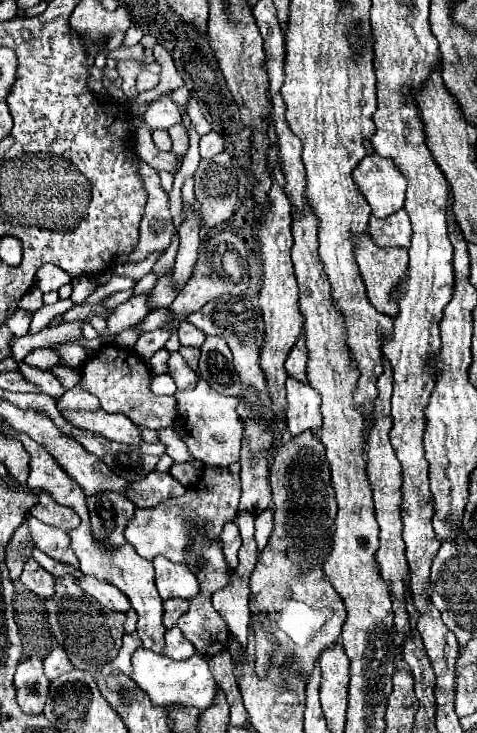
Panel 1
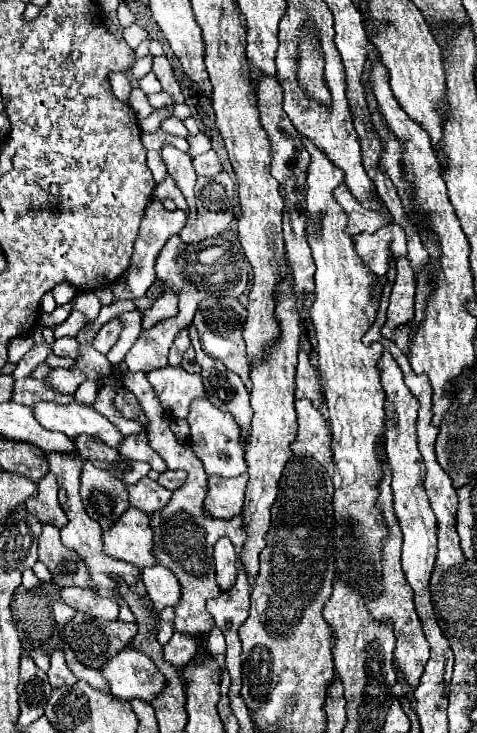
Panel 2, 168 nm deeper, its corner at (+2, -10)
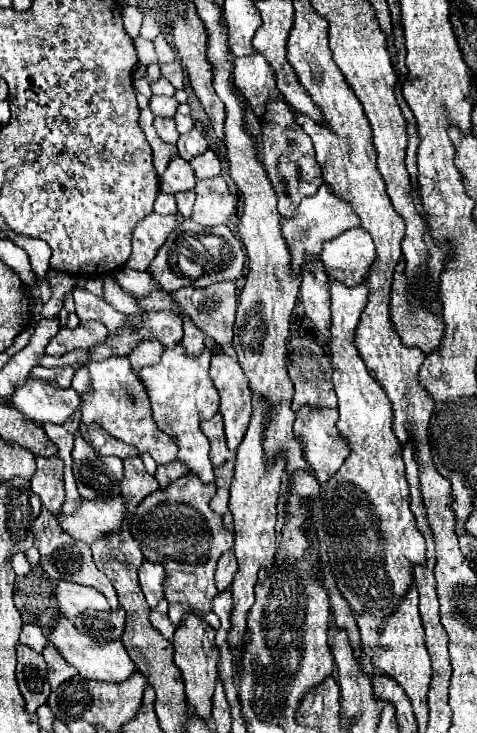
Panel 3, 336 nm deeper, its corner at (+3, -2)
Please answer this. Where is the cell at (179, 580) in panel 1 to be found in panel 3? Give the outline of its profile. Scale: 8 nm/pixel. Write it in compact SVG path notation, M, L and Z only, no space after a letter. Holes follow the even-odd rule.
M144 562L138 568L138 580L140 580L140 588L146 596L146 602L150 608L156 608L156 604L164 598L164 590L162 590L162 580L164 580L164 568L160 564L152 564L152 562Z

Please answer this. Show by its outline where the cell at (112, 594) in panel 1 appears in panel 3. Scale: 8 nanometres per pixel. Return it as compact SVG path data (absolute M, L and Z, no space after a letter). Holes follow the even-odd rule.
M58 582L56 586L56 600L58 610L66 618L76 618L82 614L82 610L108 610L108 602L104 600L104 594L96 592L94 588L80 586L74 582Z

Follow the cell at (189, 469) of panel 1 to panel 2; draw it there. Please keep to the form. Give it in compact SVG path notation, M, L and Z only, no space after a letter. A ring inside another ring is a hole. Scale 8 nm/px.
M167 470L167 472L163 472L161 476L159 476L159 484L161 486L165 486L167 490L177 490L177 488L181 488L181 484L185 482L185 478L187 478L187 472L183 472L183 470Z

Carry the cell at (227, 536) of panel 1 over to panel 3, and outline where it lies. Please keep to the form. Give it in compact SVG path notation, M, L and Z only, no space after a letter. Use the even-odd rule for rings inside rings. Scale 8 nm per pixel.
M232 550L224 552L224 556L218 560L218 568L216 568L216 588L218 588L218 592L224 592L224 590L230 588L236 570L238 570L238 562L236 562L234 552Z

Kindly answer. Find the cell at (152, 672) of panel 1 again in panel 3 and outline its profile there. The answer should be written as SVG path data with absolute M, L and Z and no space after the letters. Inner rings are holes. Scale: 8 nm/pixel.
M58 616L56 622L50 626L48 640L58 648L58 652L66 658L66 662L72 664L80 672L80 676L84 676L84 678L104 680L104 682L120 682L120 680L126 680L136 670L136 666L132 664L132 660L130 660L130 656L122 644L122 640L110 640L110 642L86 640L74 628L74 624L64 616Z

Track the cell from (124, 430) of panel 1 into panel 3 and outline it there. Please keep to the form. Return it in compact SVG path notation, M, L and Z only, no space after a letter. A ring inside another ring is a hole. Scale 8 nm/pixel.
M30 376L24 384L14 388L14 394L8 398L8 402L14 404L24 418L38 424L62 424L76 408L82 406L80 396L72 388L62 390L56 382Z

